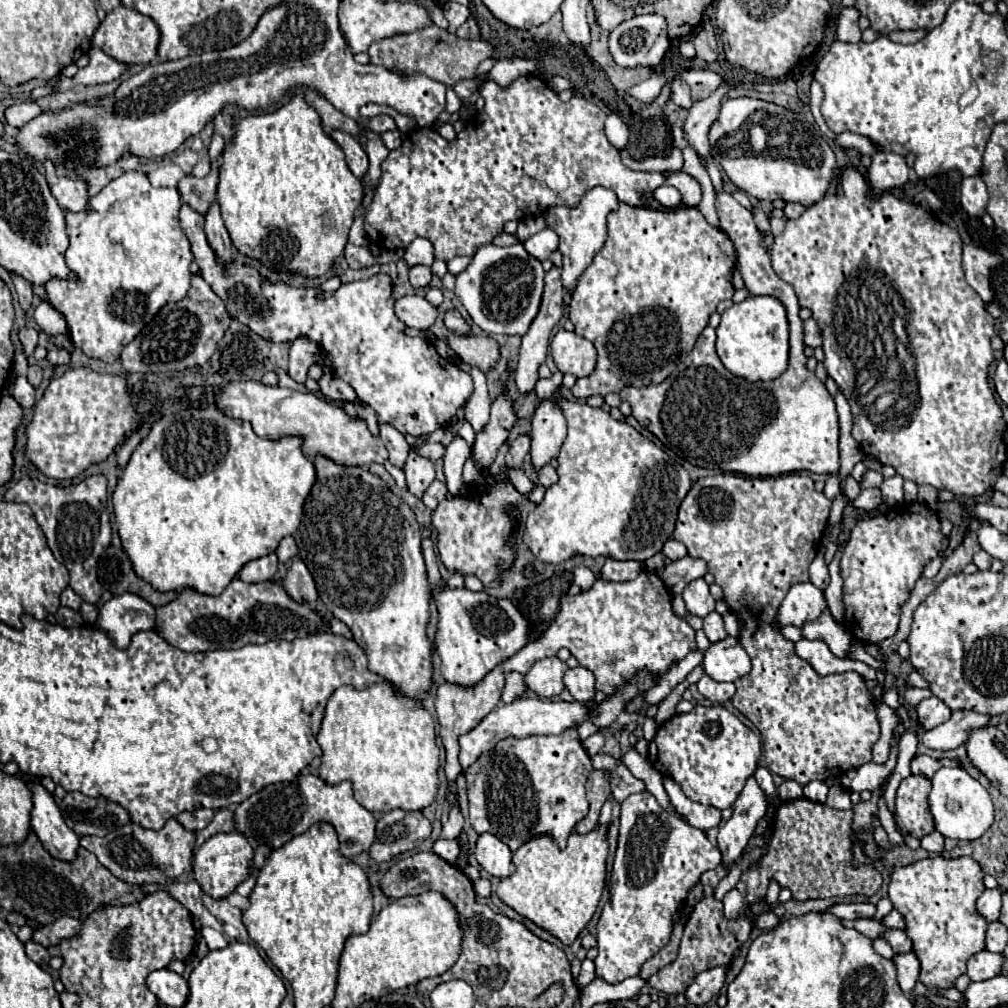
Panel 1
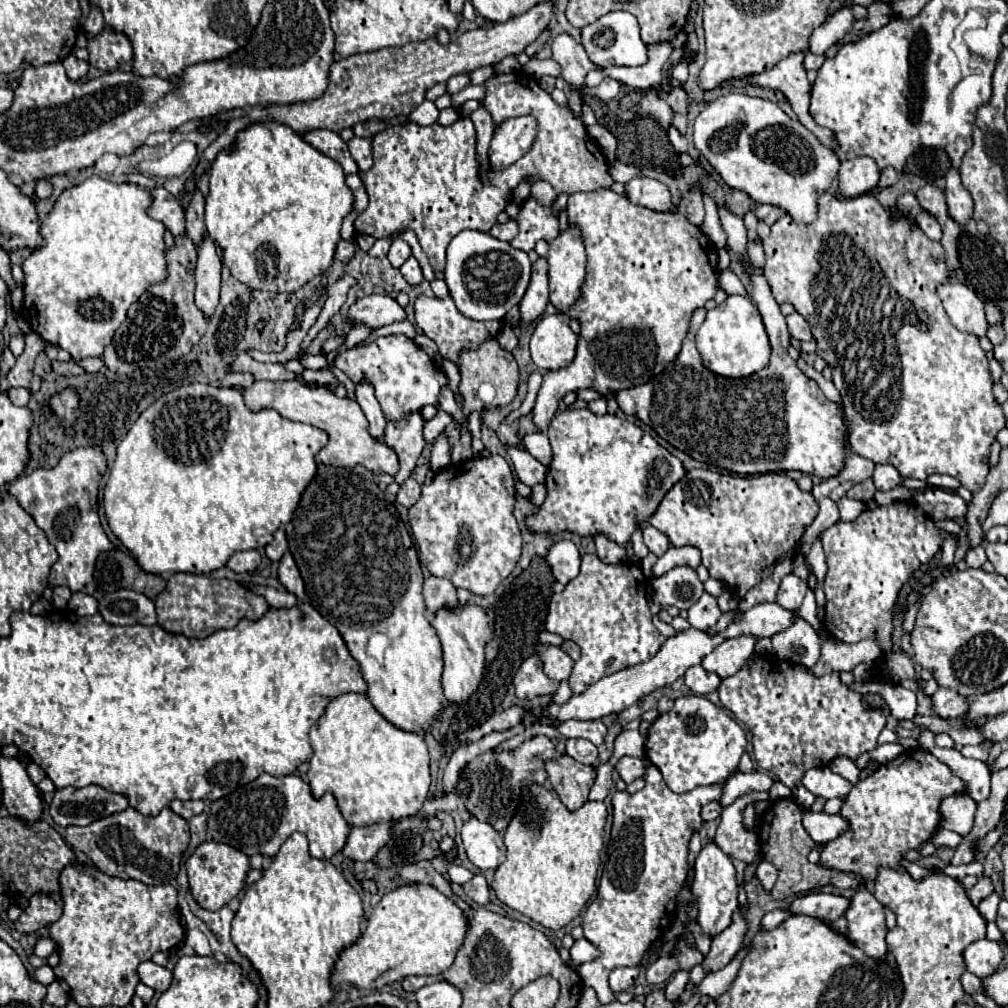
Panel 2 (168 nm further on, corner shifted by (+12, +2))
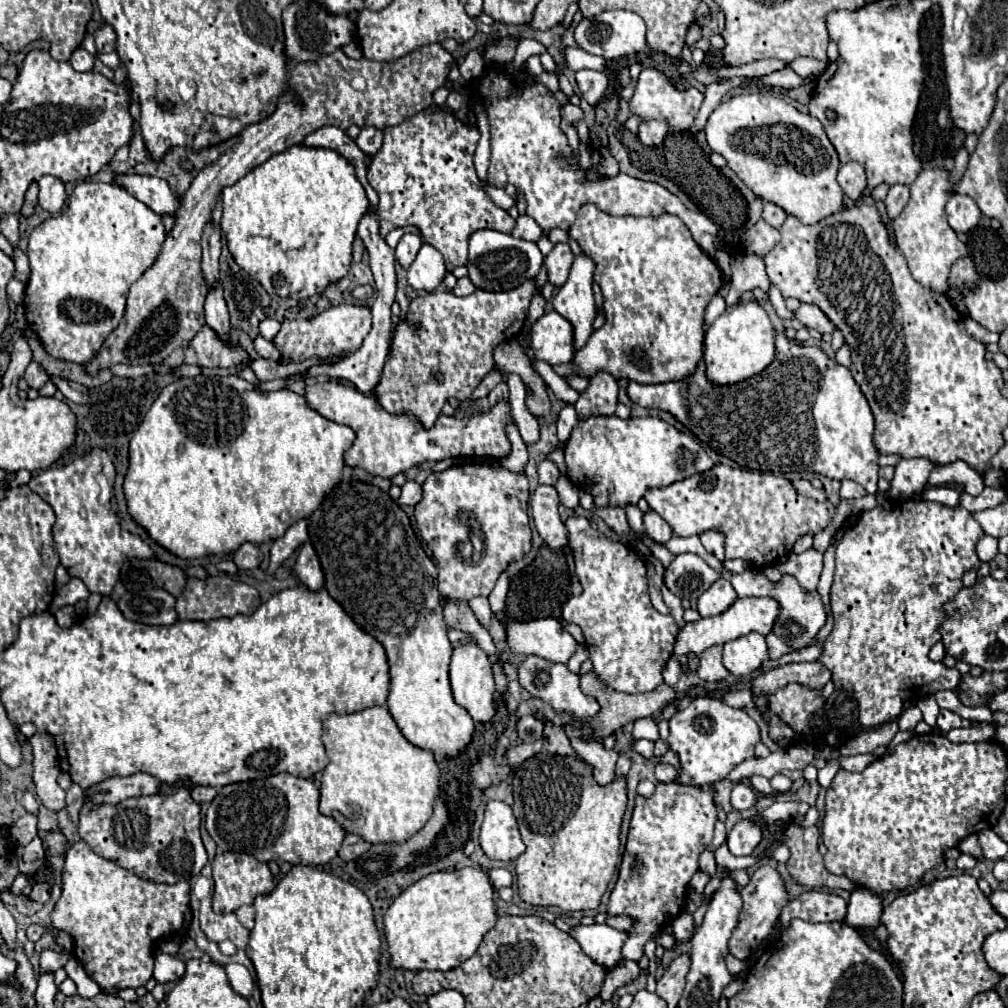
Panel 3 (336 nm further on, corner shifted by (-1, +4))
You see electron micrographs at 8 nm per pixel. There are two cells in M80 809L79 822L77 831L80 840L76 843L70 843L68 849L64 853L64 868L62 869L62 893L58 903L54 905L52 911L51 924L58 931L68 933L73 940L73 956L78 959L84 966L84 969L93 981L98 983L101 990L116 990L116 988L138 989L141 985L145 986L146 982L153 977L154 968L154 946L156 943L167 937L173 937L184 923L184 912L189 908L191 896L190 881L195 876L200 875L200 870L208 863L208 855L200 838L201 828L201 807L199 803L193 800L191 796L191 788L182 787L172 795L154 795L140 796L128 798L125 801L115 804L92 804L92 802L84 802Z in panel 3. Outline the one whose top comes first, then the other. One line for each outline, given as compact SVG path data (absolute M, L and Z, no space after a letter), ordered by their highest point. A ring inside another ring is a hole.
M182 787L172 795L156 793L132 797L115 804L84 802L81 808L77 824L80 840L85 841L96 855L116 863L140 879L166 885L175 885L183 880L190 882L200 875L200 870L208 863L208 855L200 838L201 807L193 800L191 788Z
M85 841L70 843L64 853L62 869L62 893L52 911L51 924L58 931L68 933L73 940L73 956L84 966L93 981L101 990L116 988L138 989L153 977L154 946L167 937L173 937L184 923L184 912L189 908L191 896L190 882L178 881L175 885L145 881L119 867L116 863L103 859L92 851Z

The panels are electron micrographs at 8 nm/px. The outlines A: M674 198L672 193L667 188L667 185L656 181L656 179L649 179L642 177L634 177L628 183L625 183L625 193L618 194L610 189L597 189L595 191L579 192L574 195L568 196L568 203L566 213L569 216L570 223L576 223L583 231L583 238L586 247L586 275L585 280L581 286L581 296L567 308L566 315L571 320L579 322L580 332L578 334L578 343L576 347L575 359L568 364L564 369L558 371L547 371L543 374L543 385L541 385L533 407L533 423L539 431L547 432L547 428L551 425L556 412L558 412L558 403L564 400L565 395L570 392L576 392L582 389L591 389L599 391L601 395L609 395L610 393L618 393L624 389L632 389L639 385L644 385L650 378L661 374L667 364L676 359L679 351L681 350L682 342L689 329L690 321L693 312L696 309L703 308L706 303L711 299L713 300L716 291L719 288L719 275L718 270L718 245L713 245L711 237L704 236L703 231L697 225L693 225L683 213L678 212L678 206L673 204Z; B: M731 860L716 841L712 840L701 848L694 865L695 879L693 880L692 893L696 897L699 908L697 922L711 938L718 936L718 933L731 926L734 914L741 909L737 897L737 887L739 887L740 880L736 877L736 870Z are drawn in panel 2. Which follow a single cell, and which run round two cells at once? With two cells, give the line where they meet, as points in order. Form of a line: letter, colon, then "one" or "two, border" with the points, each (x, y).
A: two, border (623, 195), (633, 203), (653, 210), (677, 212)
B: one

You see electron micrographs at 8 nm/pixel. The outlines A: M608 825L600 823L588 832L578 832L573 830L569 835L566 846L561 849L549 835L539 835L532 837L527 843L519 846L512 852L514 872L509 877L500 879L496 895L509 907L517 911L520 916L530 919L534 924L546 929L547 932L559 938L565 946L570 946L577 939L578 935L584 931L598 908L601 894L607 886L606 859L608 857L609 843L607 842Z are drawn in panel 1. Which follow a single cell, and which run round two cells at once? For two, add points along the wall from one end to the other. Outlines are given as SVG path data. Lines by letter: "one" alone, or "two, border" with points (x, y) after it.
A: one

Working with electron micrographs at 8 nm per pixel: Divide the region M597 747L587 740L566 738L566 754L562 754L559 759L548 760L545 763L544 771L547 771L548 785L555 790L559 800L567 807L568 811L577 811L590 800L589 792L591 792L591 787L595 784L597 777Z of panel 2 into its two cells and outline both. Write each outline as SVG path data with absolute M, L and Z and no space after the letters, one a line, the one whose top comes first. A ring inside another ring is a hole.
M566 738L566 755L584 765L596 765L598 760L598 746L590 741L580 740L580 738Z
M562 754L559 759L548 760L544 771L547 771L548 785L568 811L577 811L590 800L589 792L597 777L596 766L578 763Z

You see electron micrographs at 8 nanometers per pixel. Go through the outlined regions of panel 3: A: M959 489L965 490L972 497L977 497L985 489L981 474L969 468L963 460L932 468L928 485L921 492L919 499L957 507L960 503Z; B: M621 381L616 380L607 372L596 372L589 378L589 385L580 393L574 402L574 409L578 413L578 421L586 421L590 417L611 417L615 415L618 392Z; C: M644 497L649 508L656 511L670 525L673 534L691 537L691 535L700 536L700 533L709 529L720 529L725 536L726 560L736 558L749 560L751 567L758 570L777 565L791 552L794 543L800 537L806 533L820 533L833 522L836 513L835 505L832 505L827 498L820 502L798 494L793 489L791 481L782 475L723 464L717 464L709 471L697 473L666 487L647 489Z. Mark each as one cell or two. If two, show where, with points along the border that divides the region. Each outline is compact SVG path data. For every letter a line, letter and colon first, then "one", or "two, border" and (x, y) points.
A: two, border (928, 485), (952, 485), (958, 489)
B: one
C: one

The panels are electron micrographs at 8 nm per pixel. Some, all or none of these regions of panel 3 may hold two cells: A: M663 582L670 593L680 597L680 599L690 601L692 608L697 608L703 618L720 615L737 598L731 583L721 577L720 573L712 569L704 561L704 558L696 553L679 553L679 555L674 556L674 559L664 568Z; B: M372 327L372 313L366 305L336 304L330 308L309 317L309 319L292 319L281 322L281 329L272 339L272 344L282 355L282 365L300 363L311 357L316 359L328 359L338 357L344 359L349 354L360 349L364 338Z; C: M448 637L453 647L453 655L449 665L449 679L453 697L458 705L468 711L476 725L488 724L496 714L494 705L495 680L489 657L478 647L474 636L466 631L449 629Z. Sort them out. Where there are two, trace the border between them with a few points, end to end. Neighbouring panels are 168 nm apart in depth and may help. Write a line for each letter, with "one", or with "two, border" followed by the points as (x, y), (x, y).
A: two, border (720, 577), (696, 600), (697, 607)
B: one
C: two, border (476, 644), (463, 640), (453, 648)

